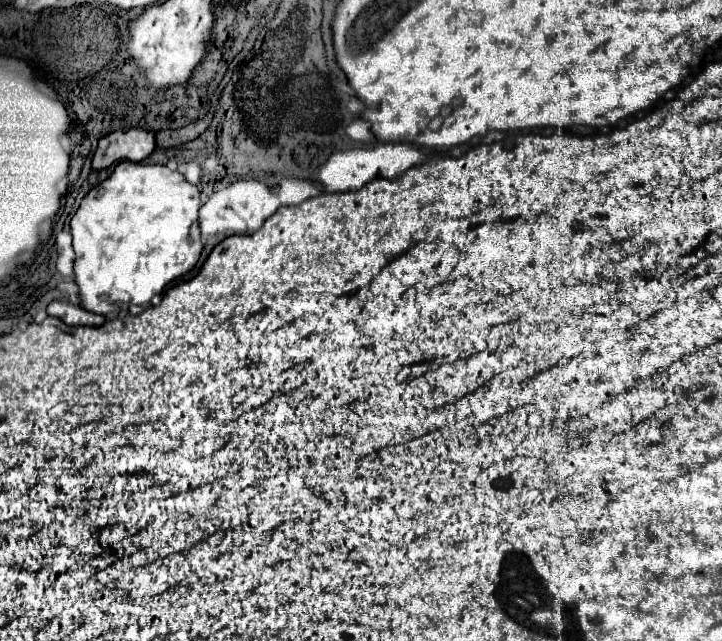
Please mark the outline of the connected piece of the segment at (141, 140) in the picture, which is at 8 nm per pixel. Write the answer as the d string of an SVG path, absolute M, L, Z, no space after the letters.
M130 129L130 131L116 131L108 137L102 137L98 149L94 153L92 169L104 171L110 165L118 163L120 159L126 161L142 161L154 151L154 133L146 129Z

